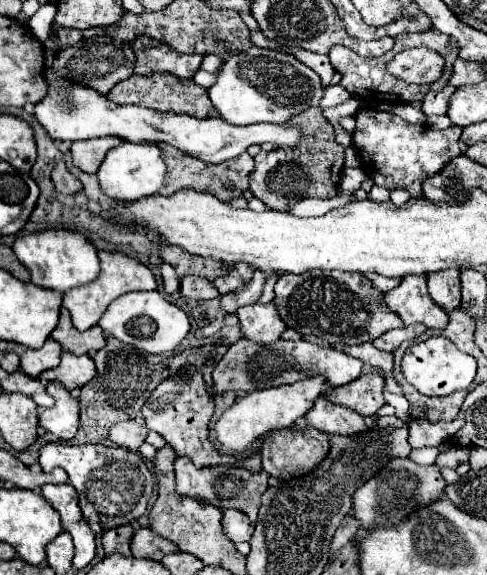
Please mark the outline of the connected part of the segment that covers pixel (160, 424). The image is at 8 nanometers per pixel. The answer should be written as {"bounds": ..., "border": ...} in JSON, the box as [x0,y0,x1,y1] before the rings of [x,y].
{"bounds":[141,366,261,472],"border":[[[185,366],[173,378],[163,380],[153,392],[151,398],[147,398],[141,414],[145,418],[145,424],[149,430],[161,434],[165,442],[177,452],[177,456],[189,456],[191,462],[197,468],[205,466],[237,466],[245,468],[249,472],[261,472],[261,454],[255,450],[251,456],[231,456],[221,454],[217,448],[209,442],[209,420],[213,416],[213,396],[207,392],[207,386],[203,382],[203,374],[195,366]]]}

